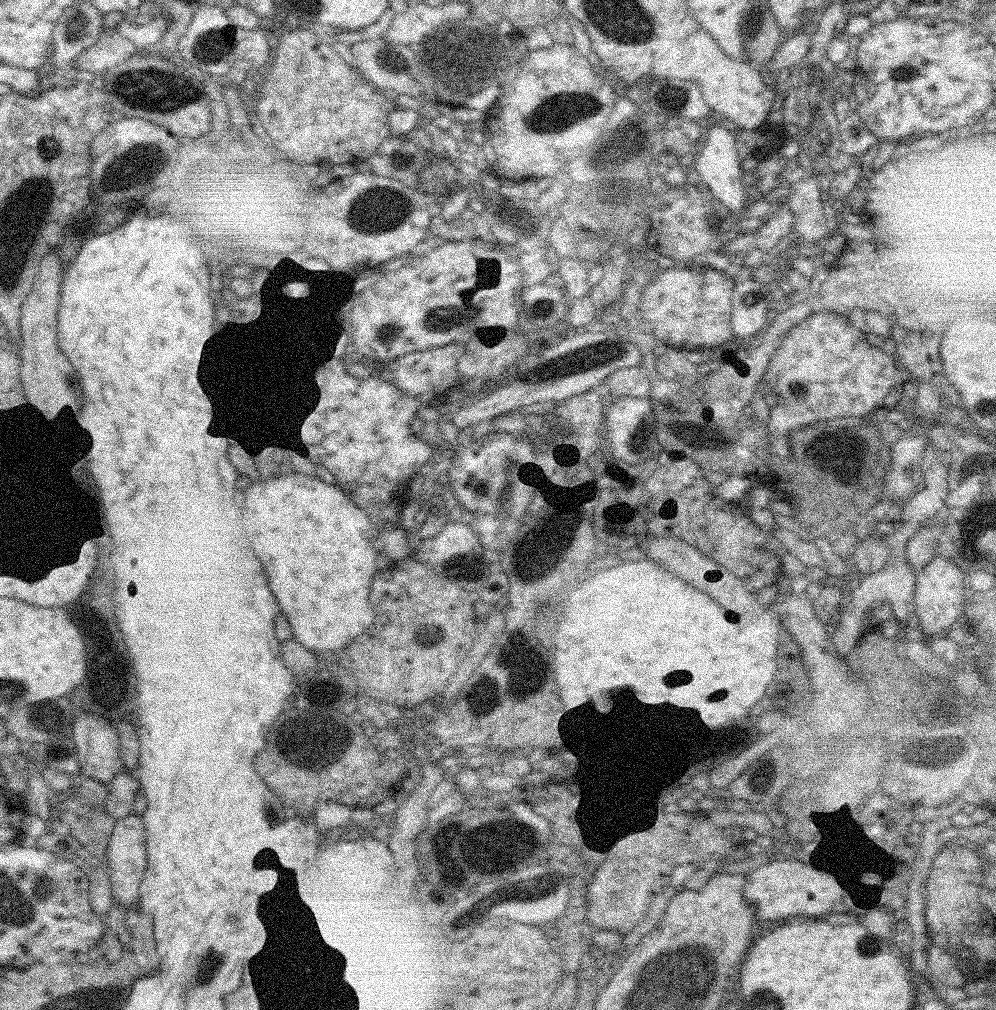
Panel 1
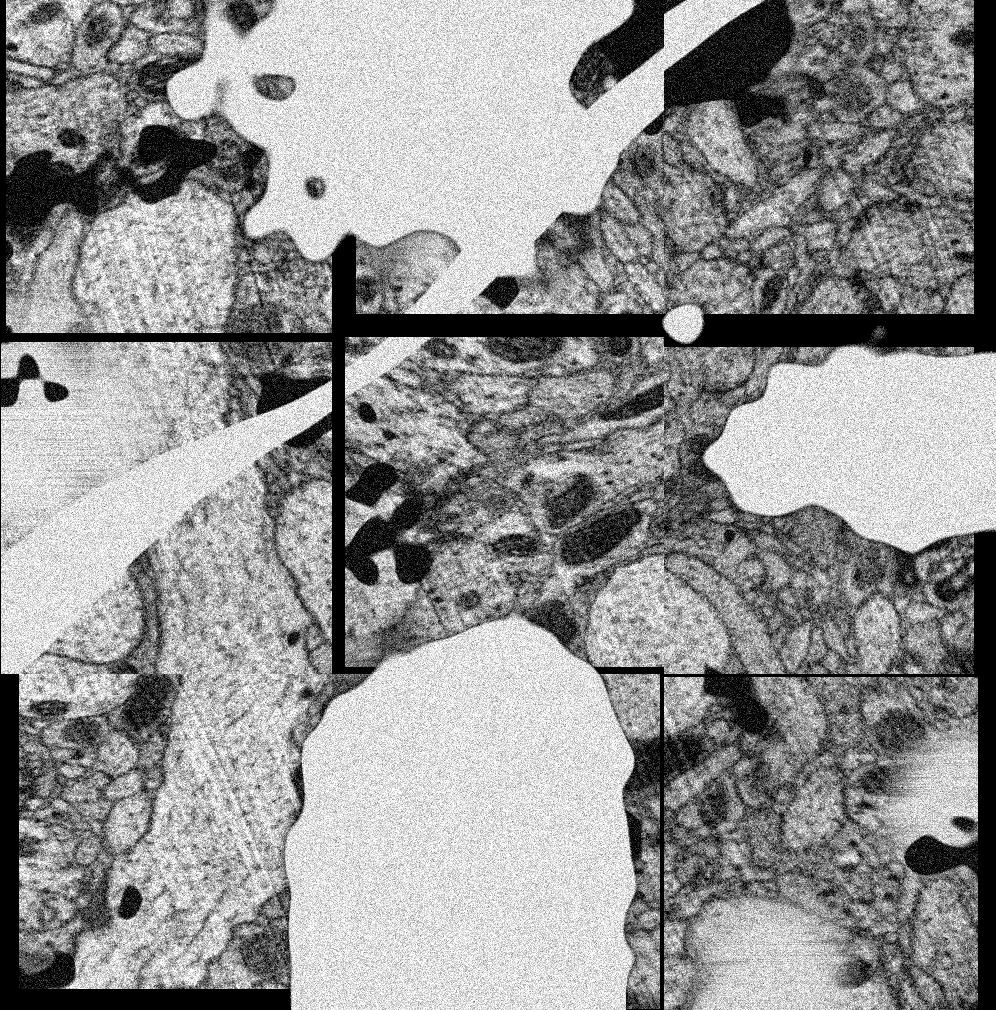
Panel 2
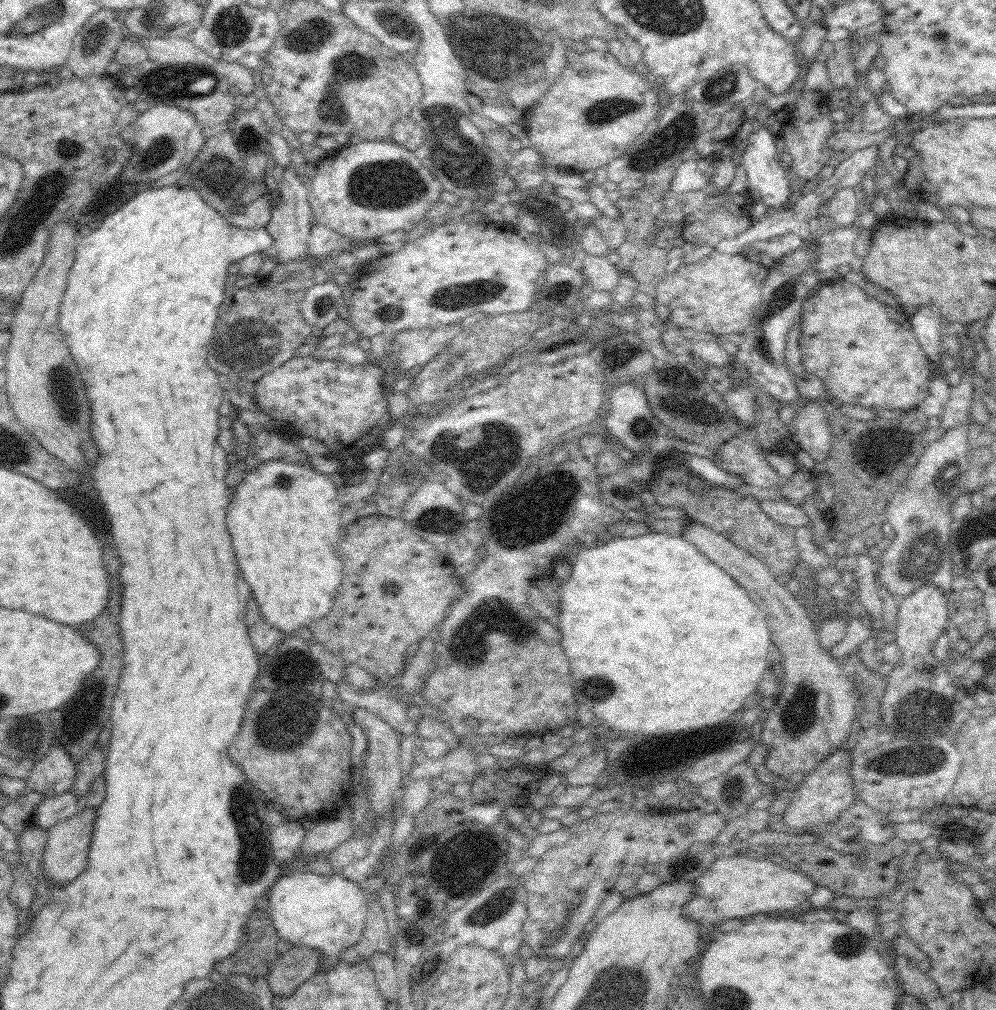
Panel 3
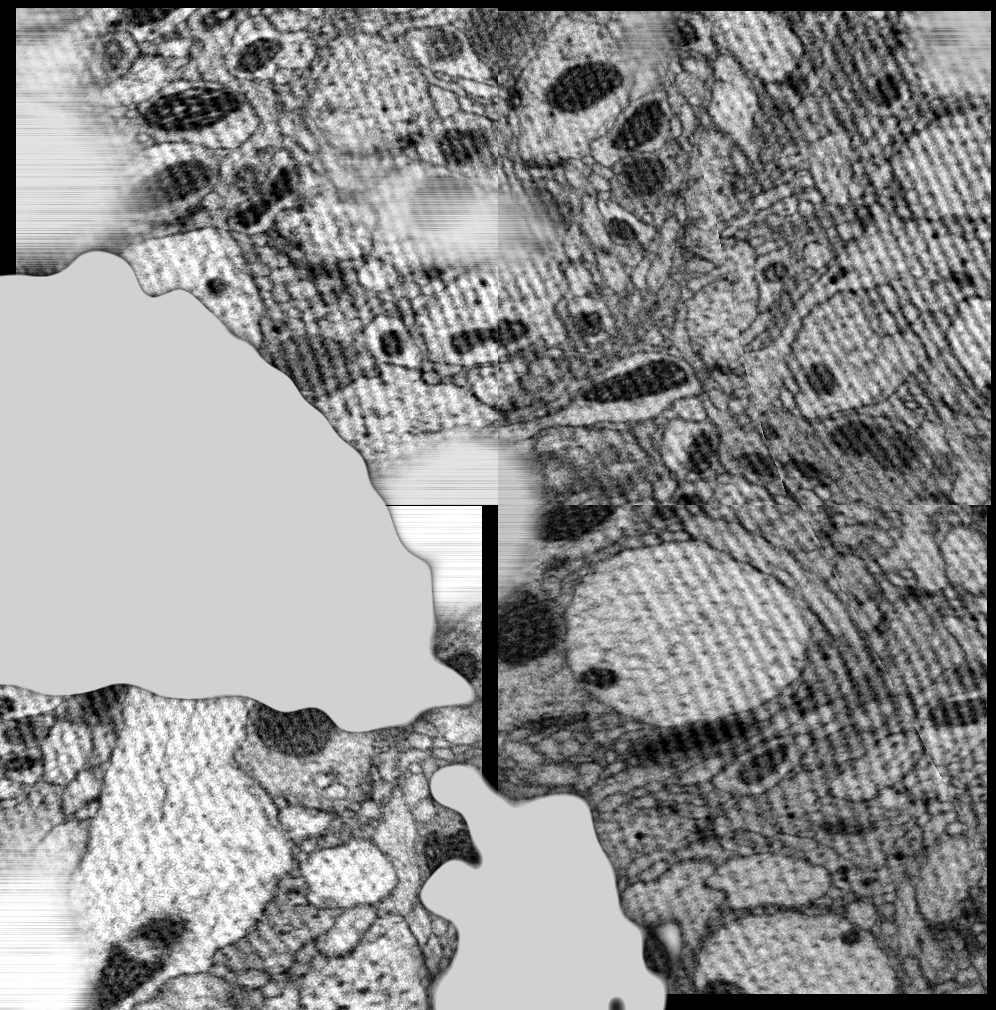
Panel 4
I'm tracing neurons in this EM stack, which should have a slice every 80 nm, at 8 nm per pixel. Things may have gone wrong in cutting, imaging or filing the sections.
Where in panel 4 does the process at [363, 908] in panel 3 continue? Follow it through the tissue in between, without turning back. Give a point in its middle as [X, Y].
[362, 874]

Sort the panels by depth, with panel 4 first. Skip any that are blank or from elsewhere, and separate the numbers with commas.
4, 1, 2, 3

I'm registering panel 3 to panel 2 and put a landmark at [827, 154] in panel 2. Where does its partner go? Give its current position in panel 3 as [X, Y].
[836, 164]

